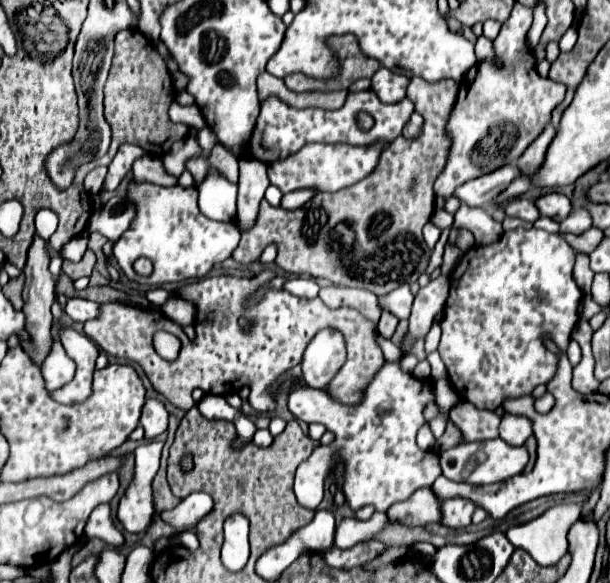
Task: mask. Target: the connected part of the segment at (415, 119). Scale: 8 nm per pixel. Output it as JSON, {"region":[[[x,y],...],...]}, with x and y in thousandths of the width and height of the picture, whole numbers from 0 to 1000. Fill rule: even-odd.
{"region":[[[677,192],[674,196],[674,206],[661,220],[659,232],[670,240],[684,237],[690,230],[693,209],[692,199],[684,192]]]}

